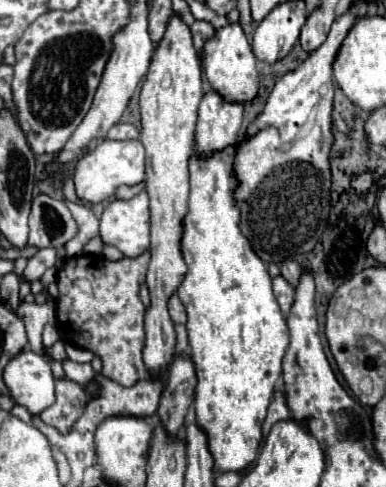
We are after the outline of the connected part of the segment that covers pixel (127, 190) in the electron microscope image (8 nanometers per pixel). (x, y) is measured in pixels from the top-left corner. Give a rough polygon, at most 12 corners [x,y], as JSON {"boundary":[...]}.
{"boundary":[[145,183],[121,185],[115,195],[131,199],[145,189]]}

